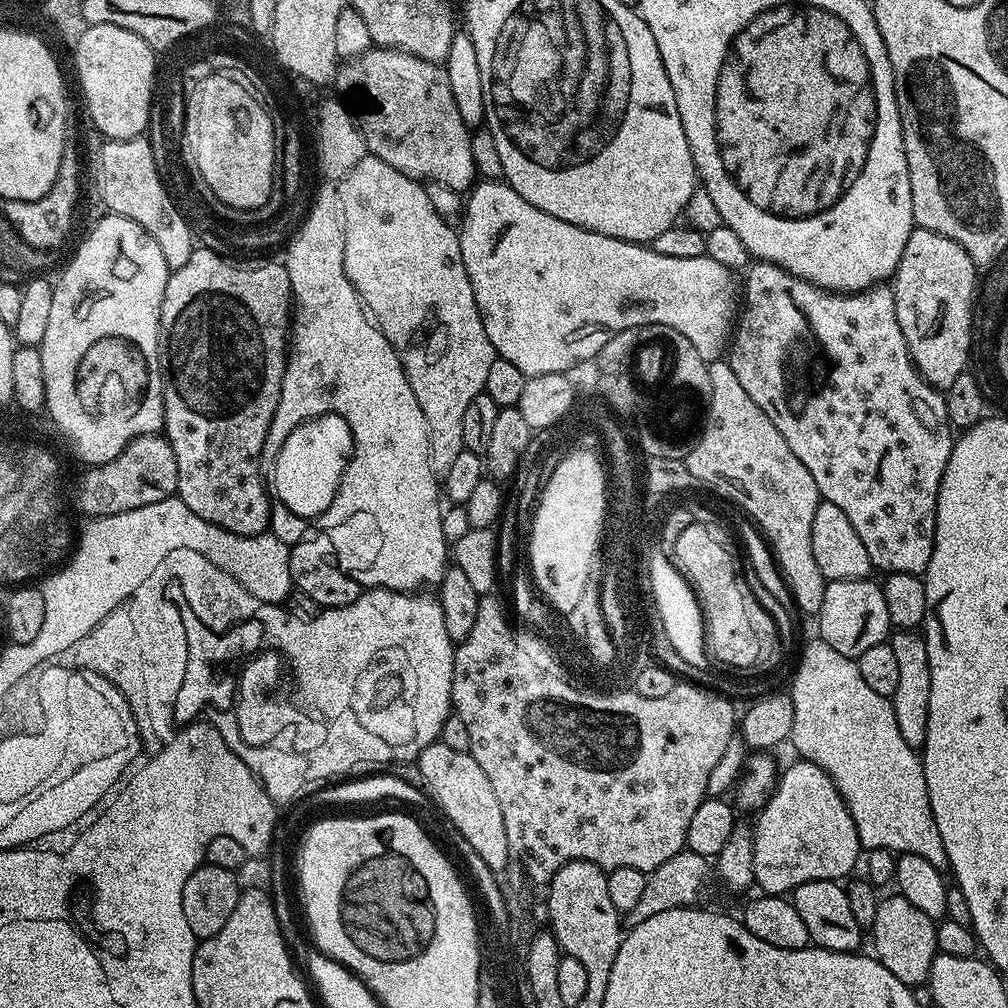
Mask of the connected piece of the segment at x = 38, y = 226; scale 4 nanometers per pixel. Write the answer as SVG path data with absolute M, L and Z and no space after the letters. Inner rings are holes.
M72 134L65 135L62 162L58 166L58 178L54 178L54 186L42 194L37 200L4 200L2 214L18 230L30 246L41 248L51 253L52 248L60 248L64 239L72 232L72 215L76 212L76 199L80 196L80 160L76 157L76 140Z

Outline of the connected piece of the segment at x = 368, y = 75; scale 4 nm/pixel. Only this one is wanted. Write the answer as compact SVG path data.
M373 46L356 59L347 61L337 71L334 84L344 92L357 88L364 95L364 113L358 116L364 147L371 155L386 162L386 166L394 166L394 170L412 180L442 182L442 186L450 186L450 190L461 194L477 183L474 154L470 150L472 132L468 124L462 122L462 114L458 114L454 94L450 94L450 78L437 61L423 60L397 48Z

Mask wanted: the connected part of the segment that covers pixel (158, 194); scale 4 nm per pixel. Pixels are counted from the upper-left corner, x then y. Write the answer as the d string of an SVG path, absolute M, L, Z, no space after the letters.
M149 137L105 139L103 143L96 152L96 188L108 207L105 209L117 216L130 218L147 230L154 242L158 242L158 250L162 250L162 258L166 258L169 269L184 265L194 250L194 235L159 176Z

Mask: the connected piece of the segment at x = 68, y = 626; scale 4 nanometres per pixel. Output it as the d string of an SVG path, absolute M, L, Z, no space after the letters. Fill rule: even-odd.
M179 495L166 498L162 502L150 502L150 506L138 506L138 510L126 510L122 514L110 514L109 516L98 516L87 521L88 525L80 532L80 545L75 545L71 553L72 561L65 563L64 574L66 578L72 578L74 584L73 600L56 600L52 608L46 608L46 619L48 620L48 652L54 658L58 650L68 650L74 646L74 642L84 642L81 636L94 628L127 592L131 592L133 585L137 585L145 578L157 560L161 558L168 549L178 548L180 544L202 544L207 545L208 534L216 536L218 526L207 524L198 514L186 506L186 502L180 500Z

